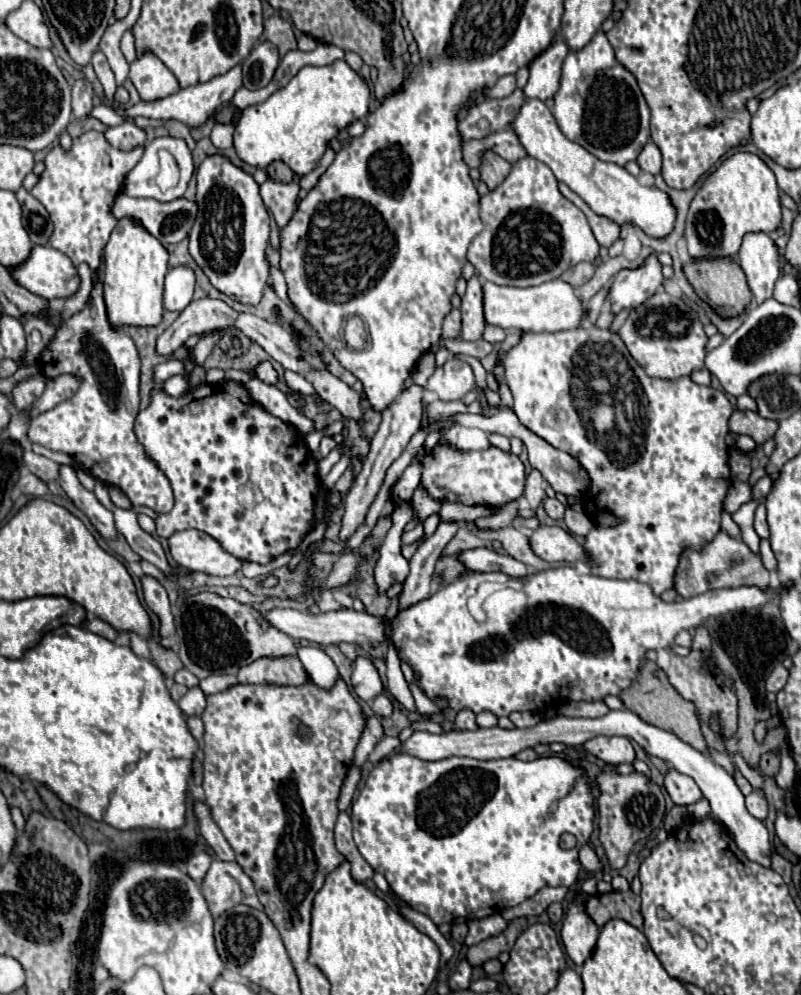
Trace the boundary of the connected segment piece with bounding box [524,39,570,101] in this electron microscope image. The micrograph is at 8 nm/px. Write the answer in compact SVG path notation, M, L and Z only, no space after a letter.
M558 39L544 53L540 53L536 61L530 63L530 79L528 79L528 85L524 87L526 97L546 101L556 95L562 61L568 55L568 51L570 47L566 45L566 41Z

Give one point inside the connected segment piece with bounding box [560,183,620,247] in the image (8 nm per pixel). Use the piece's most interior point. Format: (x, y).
(606, 231)

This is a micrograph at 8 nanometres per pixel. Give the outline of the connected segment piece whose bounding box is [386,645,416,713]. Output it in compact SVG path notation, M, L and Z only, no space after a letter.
M394 645L388 647L386 667L388 667L388 689L390 689L390 693L392 693L408 711L414 713L414 711L416 711L414 697L412 697L410 687L408 687L402 671L400 671L400 659L398 659L398 653L396 653Z

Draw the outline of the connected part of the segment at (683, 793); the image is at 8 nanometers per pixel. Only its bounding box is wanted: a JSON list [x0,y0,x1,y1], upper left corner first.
[664,769,702,807]

